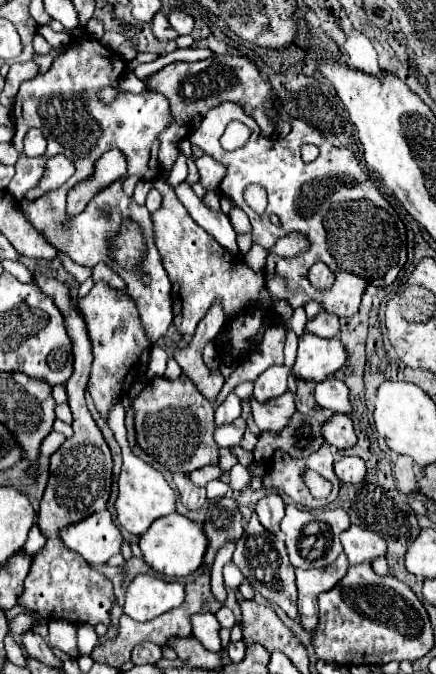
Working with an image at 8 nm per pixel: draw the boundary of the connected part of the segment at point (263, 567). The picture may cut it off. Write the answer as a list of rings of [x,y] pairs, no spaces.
[[[256,515],[250,517],[242,539],[236,543],[236,551],[234,551],[232,561],[240,567],[240,571],[250,581],[250,585],[256,591],[260,591],[270,603],[278,605],[290,619],[298,617],[298,609],[296,609],[298,593],[296,593],[296,583],[294,583],[294,569],[292,569],[292,563],[288,561],[284,541],[278,539],[276,535],[272,535],[270,531],[266,531],[260,525]]]

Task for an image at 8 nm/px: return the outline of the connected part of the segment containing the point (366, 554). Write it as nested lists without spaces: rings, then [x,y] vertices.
[[[350,525],[342,535],[340,535],[344,553],[350,561],[350,565],[362,563],[362,561],[372,561],[378,555],[386,553],[386,543],[378,533],[372,533],[364,527]]]

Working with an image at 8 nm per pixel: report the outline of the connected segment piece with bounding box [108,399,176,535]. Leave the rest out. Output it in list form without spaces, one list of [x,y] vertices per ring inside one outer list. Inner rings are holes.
[[[116,399],[108,417],[108,425],[114,432],[116,441],[118,442],[122,452],[122,471],[120,471],[120,479],[118,479],[118,499],[114,503],[116,513],[118,513],[118,525],[124,527],[128,533],[132,535],[142,535],[154,519],[158,517],[166,517],[170,513],[174,513],[174,489],[168,485],[168,481],[164,479],[164,475],[160,471],[156,471],[154,467],[150,467],[148,463],[144,463],[142,459],[138,459],[136,455],[132,455],[127,433],[124,424],[125,410],[122,405],[122,399]]]

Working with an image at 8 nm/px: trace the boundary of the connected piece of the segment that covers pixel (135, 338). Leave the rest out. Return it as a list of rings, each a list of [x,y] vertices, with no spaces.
[[[100,281],[76,305],[86,321],[86,329],[88,329],[88,337],[94,353],[88,391],[94,399],[98,413],[106,419],[112,399],[122,397],[126,389],[130,389],[130,385],[136,381],[136,377],[146,371],[152,343],[146,339],[142,331],[140,315],[136,311],[134,301],[124,291],[116,291]]]

